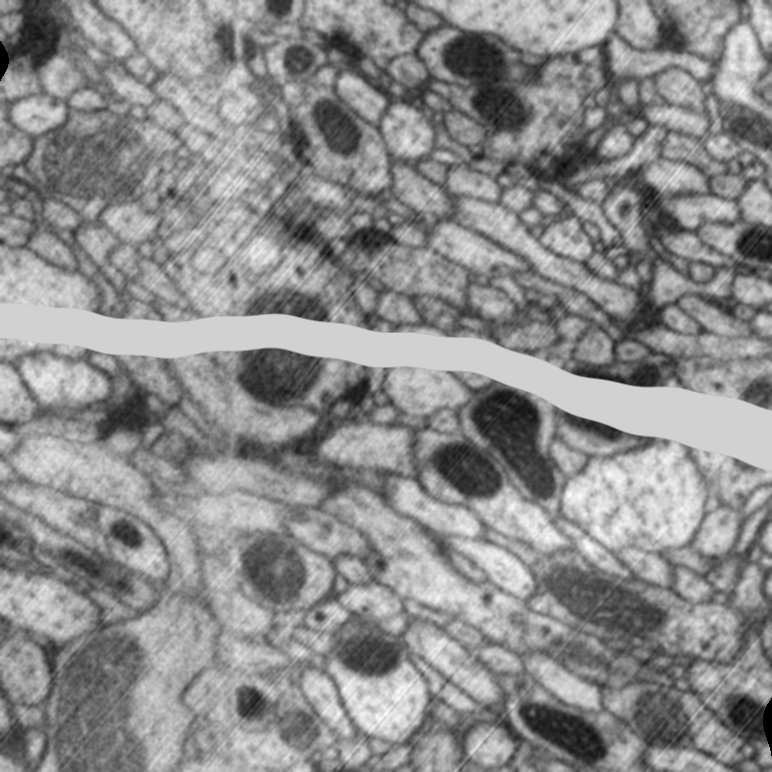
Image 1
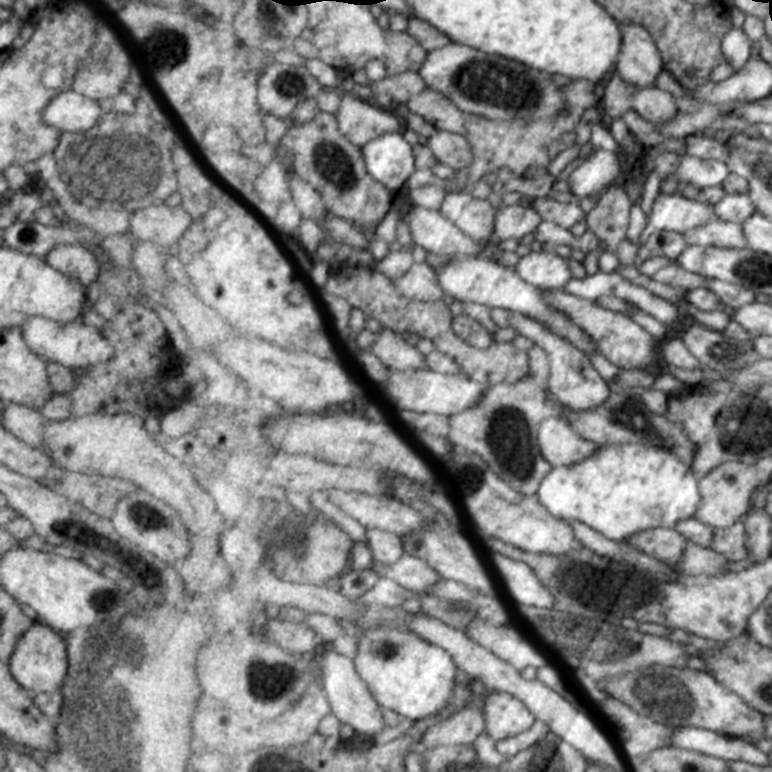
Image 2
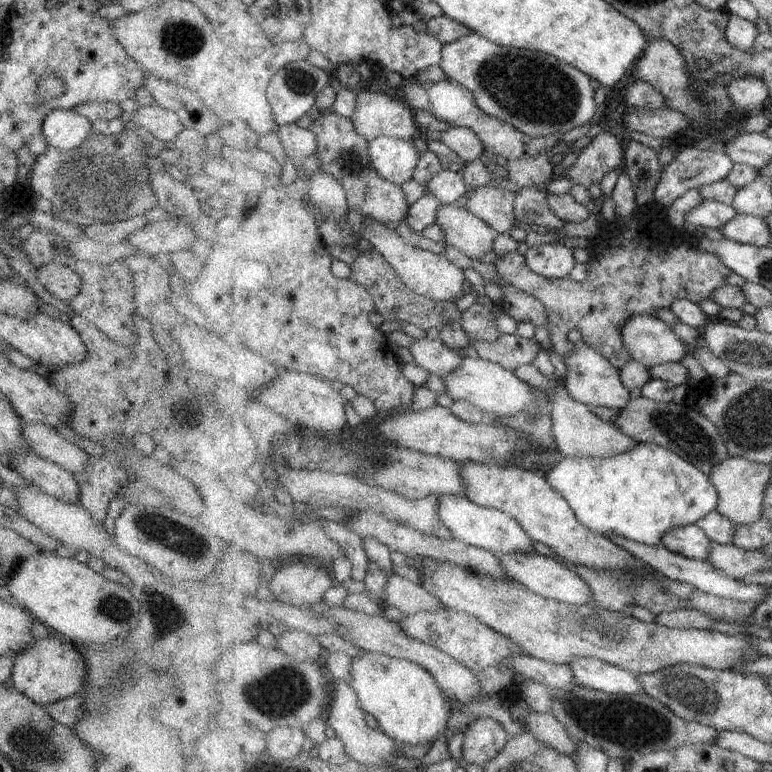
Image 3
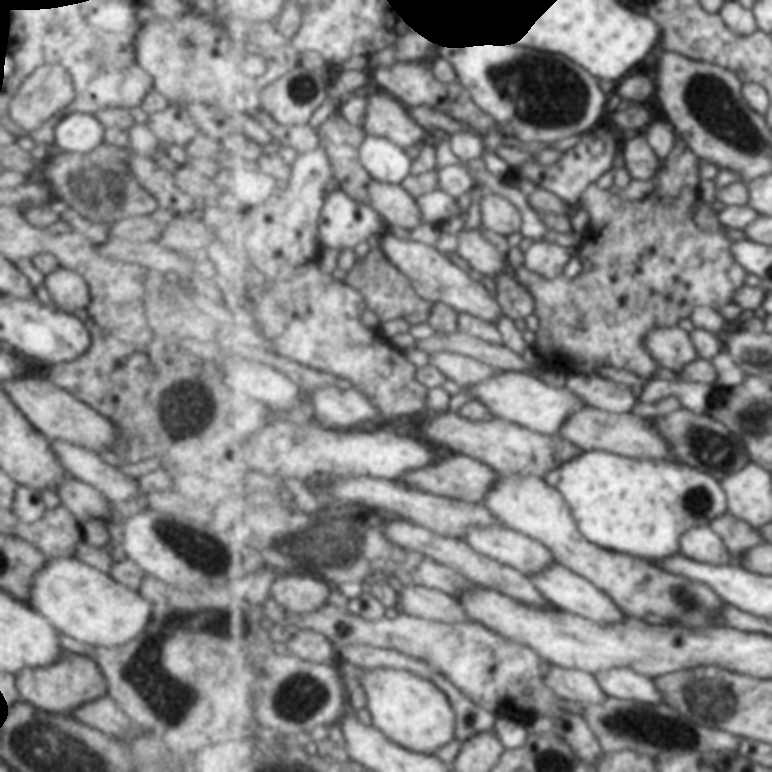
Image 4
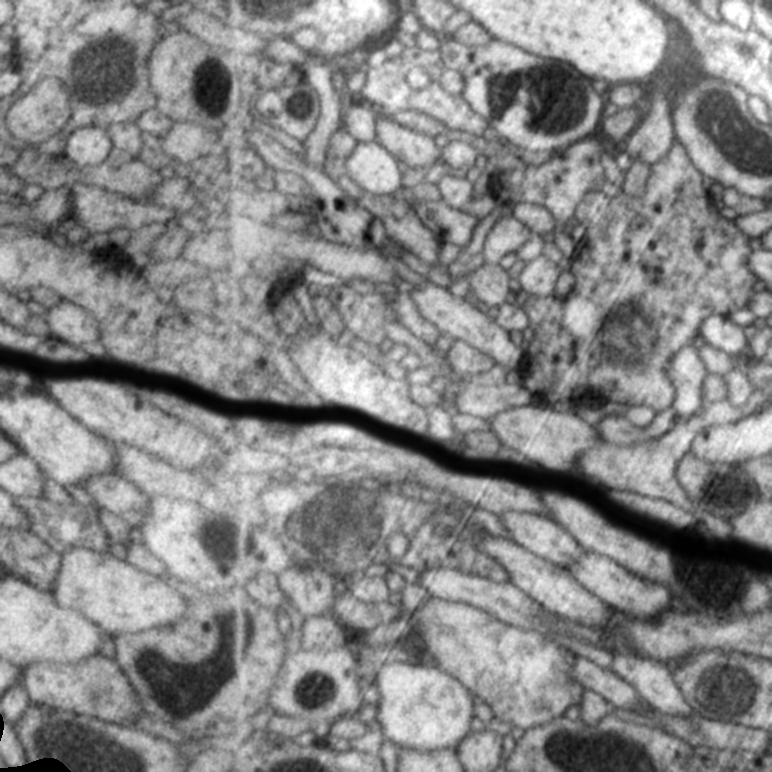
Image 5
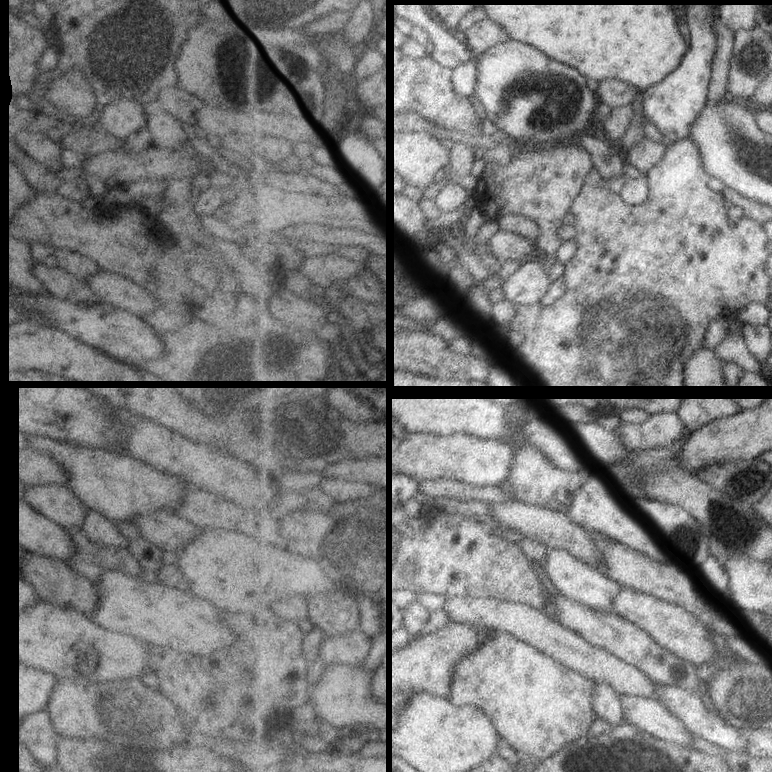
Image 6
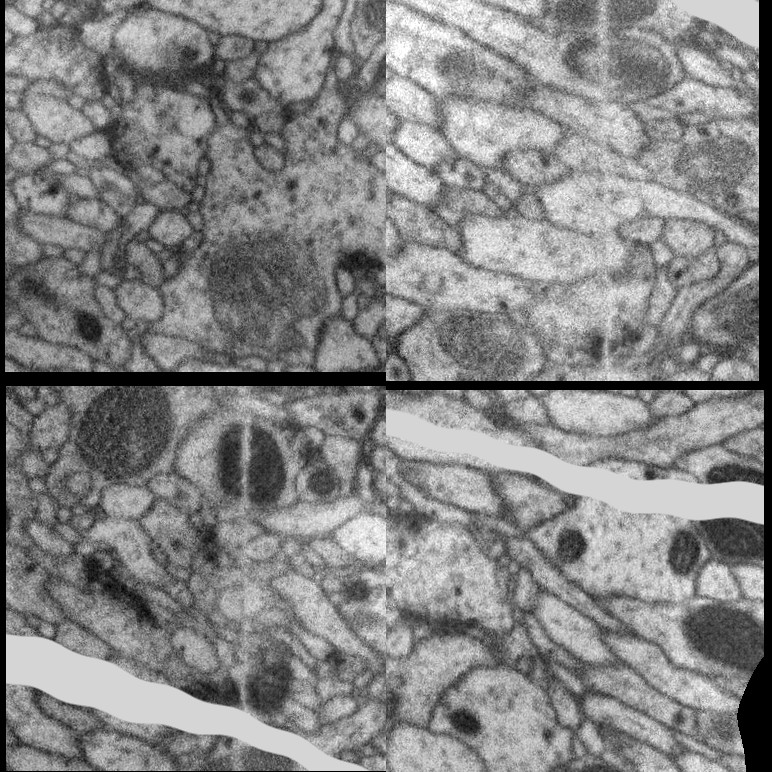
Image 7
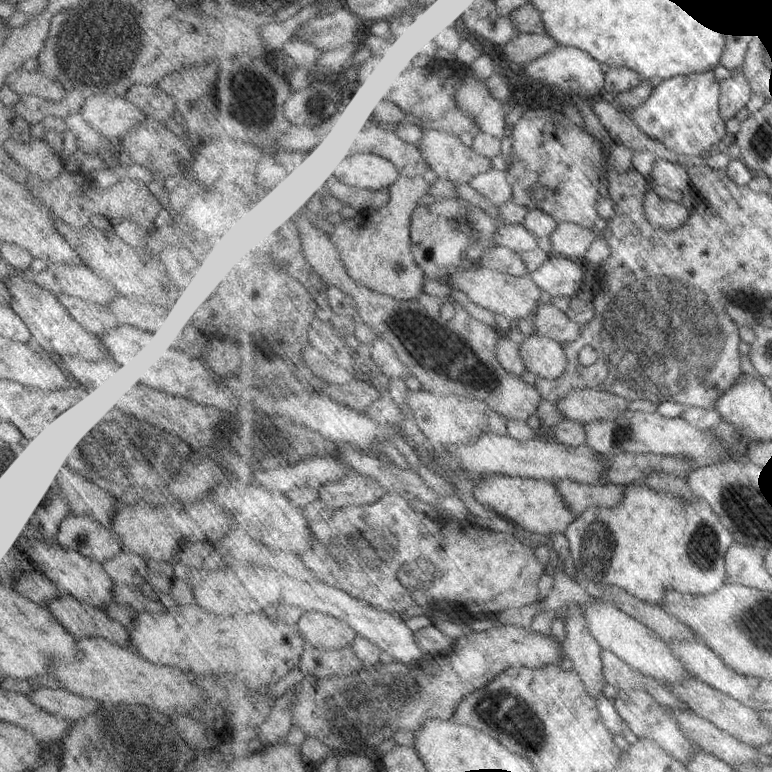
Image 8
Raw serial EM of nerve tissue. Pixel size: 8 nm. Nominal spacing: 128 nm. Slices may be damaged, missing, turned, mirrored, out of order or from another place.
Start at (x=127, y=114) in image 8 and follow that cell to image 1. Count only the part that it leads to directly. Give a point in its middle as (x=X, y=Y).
(x=38, y=114)

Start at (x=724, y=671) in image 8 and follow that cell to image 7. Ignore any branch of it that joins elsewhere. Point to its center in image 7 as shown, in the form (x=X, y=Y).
(x=700, y=692)

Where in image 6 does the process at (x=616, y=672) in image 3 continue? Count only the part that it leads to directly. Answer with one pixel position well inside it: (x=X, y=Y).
(x=687, y=706)

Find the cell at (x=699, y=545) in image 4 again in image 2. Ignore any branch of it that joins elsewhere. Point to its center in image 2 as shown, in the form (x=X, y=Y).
(x=665, y=544)

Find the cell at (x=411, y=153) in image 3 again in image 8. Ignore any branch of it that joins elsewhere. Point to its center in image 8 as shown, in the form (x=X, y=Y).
(x=369, y=171)

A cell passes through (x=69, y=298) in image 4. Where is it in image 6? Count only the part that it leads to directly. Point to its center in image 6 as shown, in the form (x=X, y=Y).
(x=110, y=289)

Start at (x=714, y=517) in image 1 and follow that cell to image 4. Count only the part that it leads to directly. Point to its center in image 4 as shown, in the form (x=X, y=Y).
(x=751, y=493)

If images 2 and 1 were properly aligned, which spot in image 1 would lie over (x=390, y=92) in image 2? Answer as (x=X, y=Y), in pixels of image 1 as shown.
(x=399, y=71)

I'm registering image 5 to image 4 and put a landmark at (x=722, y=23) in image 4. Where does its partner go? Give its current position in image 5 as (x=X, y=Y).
(x=721, y=28)

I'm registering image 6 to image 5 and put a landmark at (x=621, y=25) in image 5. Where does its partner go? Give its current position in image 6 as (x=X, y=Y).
(x=623, y=29)

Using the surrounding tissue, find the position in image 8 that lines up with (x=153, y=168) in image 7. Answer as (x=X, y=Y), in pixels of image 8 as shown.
(x=543, y=208)

